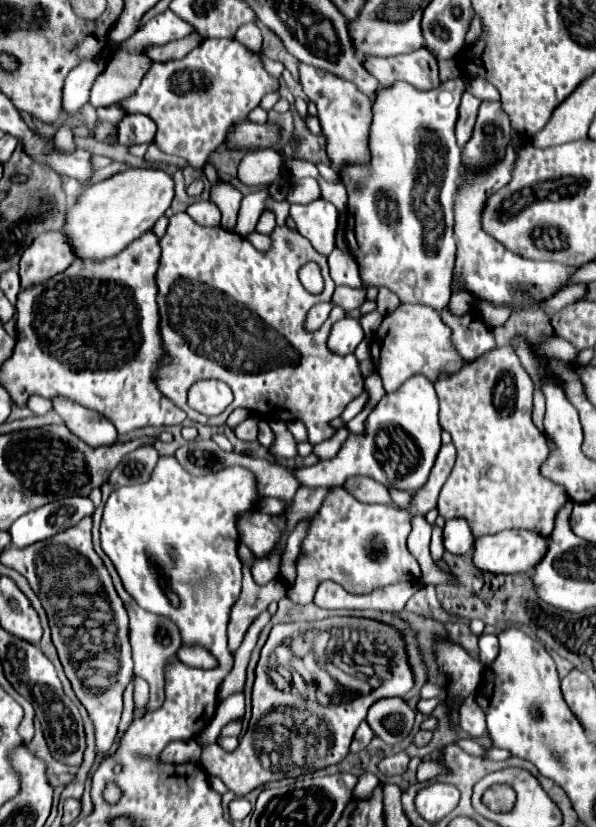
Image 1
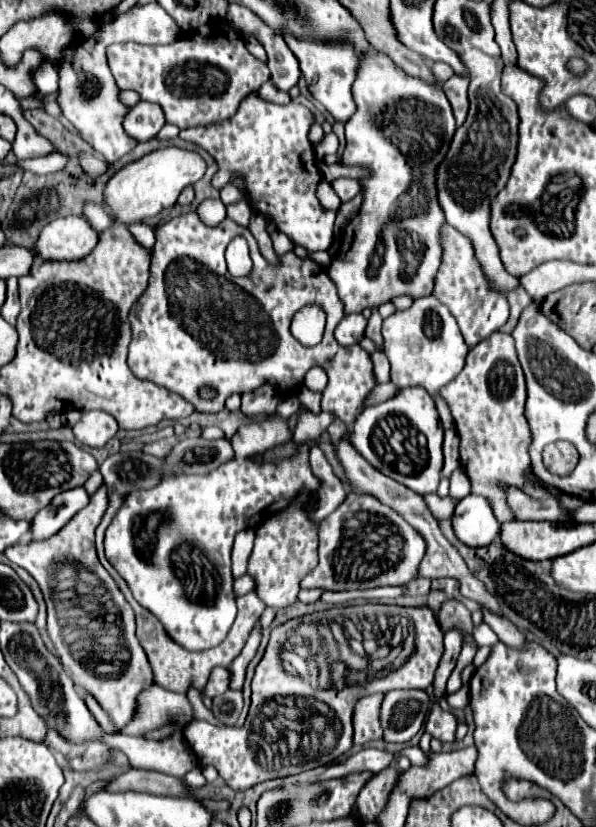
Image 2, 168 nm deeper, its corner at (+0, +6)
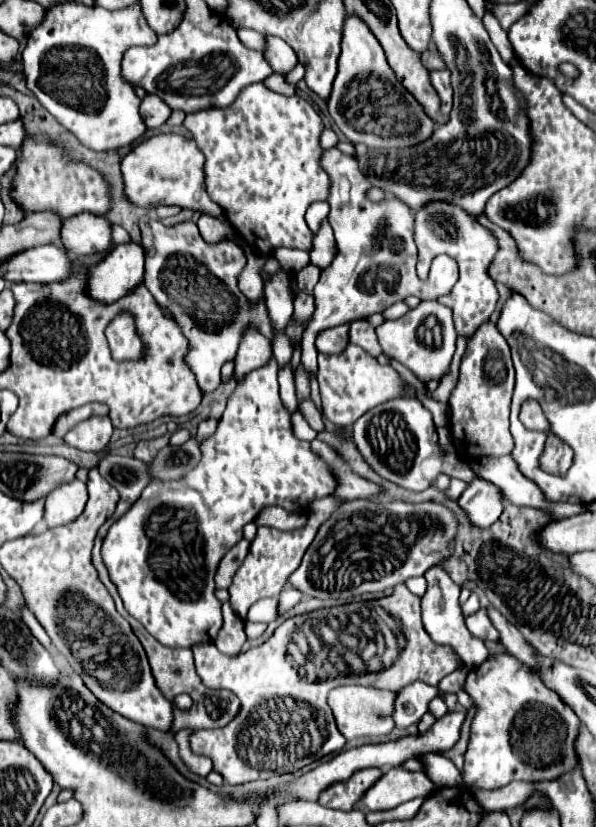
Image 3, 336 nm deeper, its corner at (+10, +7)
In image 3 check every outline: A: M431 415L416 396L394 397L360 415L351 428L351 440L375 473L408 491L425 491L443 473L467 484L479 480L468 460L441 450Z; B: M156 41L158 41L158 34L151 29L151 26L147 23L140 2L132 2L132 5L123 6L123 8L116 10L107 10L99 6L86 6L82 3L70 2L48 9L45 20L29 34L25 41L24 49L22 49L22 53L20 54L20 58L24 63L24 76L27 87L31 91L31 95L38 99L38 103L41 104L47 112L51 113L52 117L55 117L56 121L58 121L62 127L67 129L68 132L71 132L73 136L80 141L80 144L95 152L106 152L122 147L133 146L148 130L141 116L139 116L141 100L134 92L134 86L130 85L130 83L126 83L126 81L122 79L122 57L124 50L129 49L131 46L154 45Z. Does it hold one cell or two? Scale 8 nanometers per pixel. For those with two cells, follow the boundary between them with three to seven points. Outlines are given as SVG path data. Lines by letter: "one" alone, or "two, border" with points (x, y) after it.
A: one
B: one

